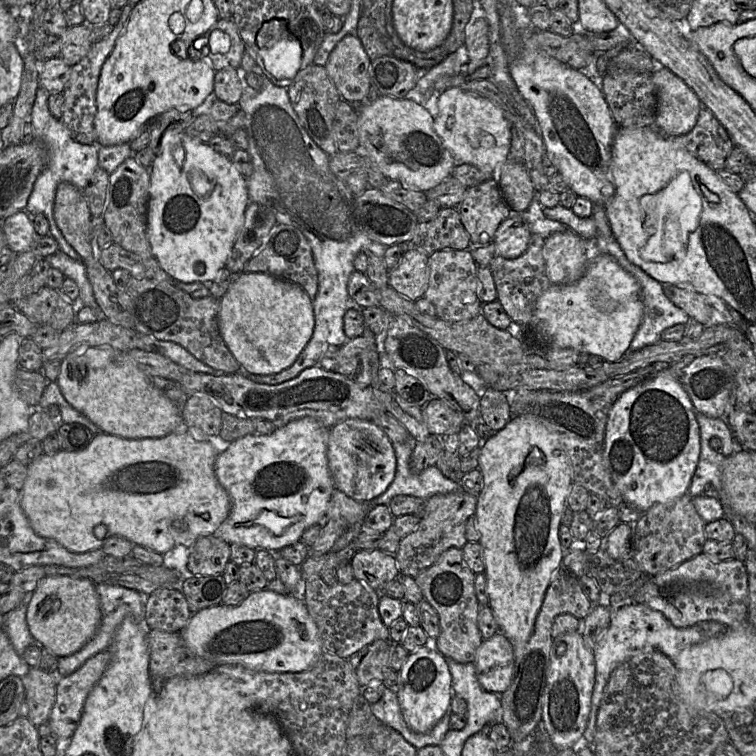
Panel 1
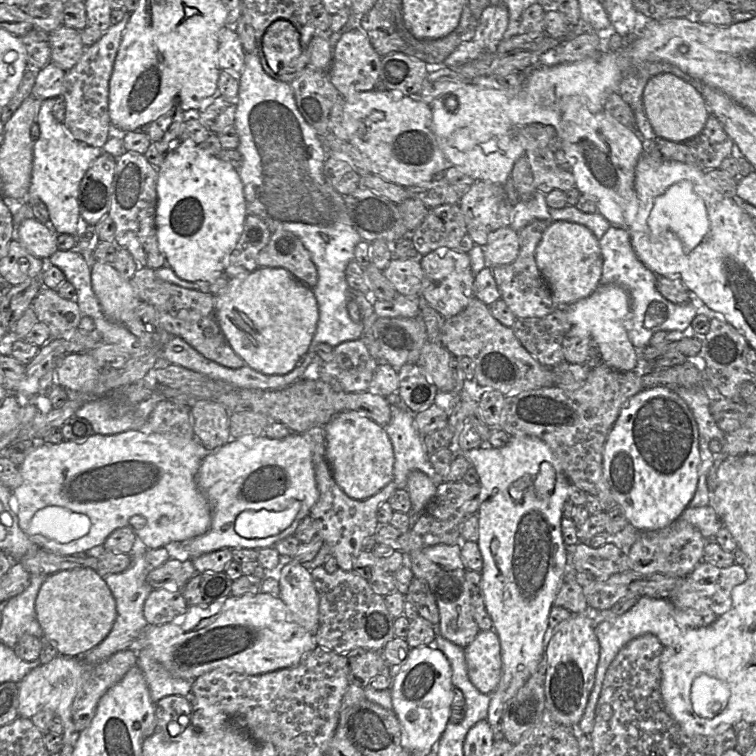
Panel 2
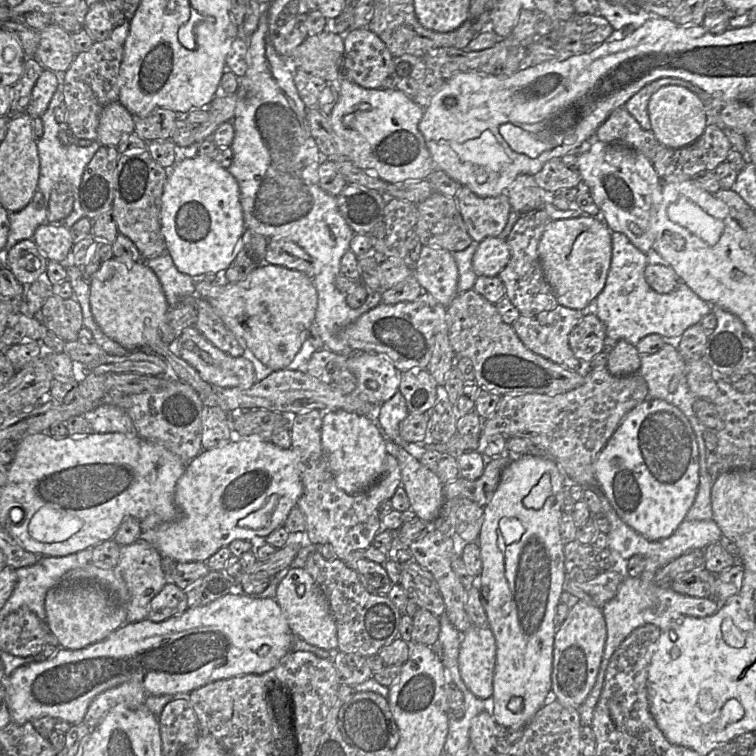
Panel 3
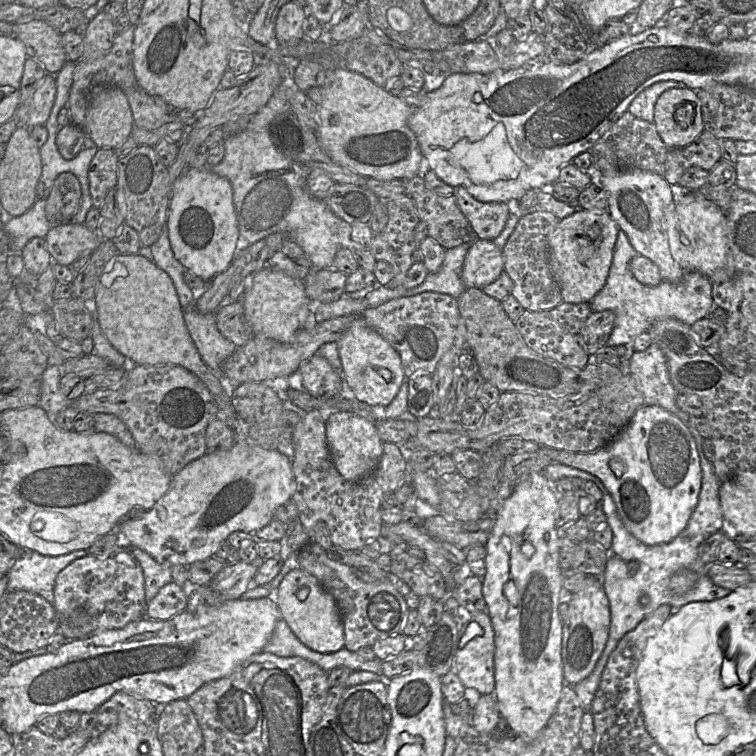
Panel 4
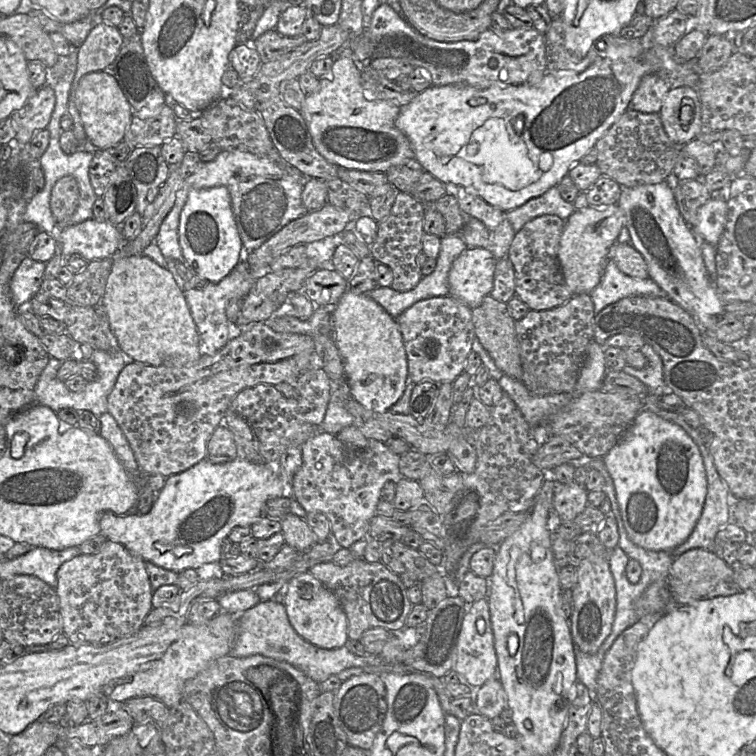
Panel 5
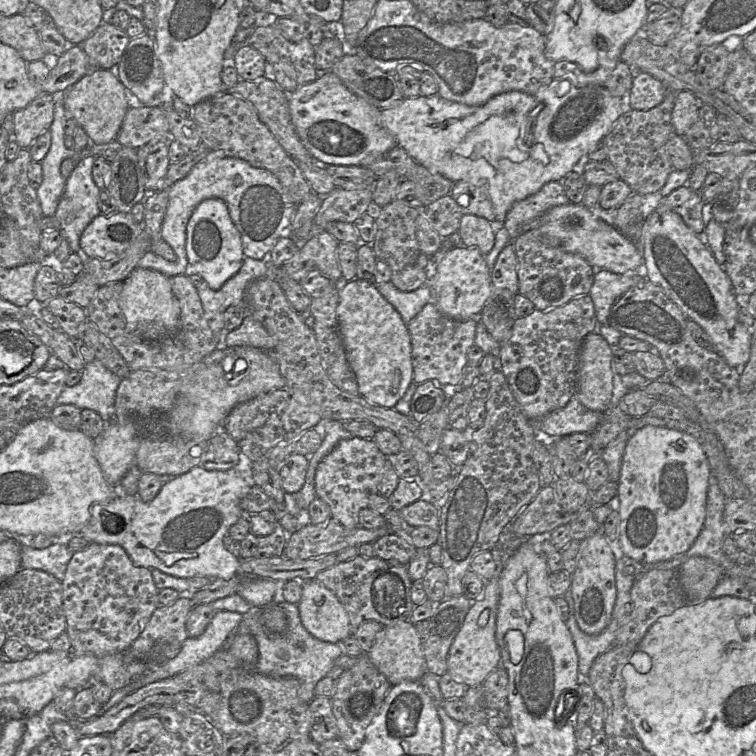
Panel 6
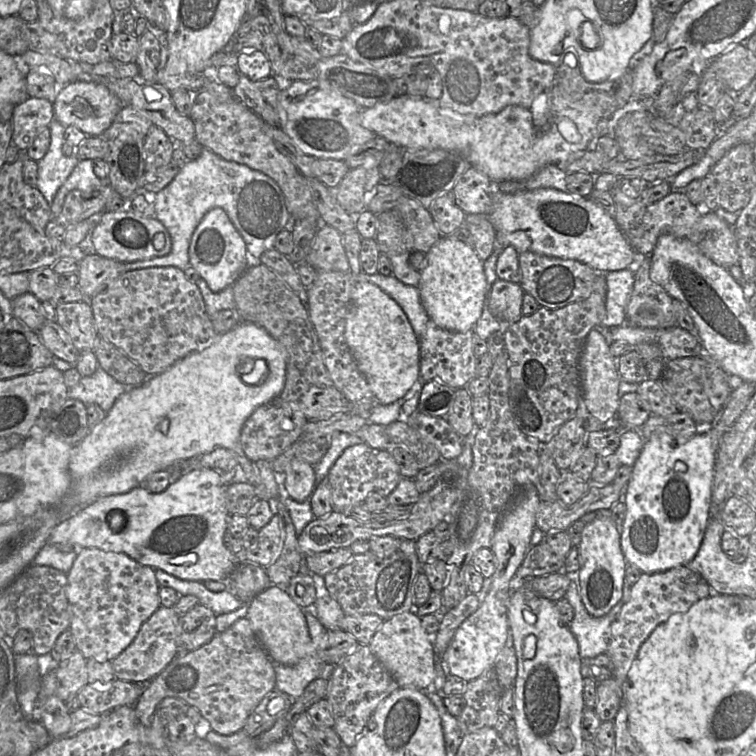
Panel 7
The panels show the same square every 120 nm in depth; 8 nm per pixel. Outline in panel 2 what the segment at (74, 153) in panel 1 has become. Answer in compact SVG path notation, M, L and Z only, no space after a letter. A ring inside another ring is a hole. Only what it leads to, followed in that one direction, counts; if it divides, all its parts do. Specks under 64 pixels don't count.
M55 98L42 100L36 117L35 123L40 127L40 136L33 145L33 167L26 202L13 215L13 239L17 239L16 233L20 223L34 218L32 205L40 201L47 206L49 219L58 234L66 233L80 237L89 226L80 213L80 182L92 162L103 150L102 147L92 147L77 140L63 123L57 121L52 114L54 103Z

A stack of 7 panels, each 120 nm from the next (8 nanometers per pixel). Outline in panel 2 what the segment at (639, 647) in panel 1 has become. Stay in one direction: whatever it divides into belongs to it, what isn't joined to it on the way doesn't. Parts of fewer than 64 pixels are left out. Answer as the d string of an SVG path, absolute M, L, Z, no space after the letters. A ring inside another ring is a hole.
M642 596L626 612L613 620L603 621L596 625L595 631L600 644L600 657L596 669L594 687L590 693L584 714L577 725L579 734L590 735L595 724L595 712L602 691L606 672L617 656L618 652L634 638L651 633L659 639L664 647L676 649L676 643L680 641L680 633L687 629L704 627L716 621L717 615L712 611L696 611L694 609L679 609L669 599L652 598Z

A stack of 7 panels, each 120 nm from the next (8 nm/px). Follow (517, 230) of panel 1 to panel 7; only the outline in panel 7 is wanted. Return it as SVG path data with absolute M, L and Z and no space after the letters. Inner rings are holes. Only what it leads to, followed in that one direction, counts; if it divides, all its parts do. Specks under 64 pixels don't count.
M442 235L426 253L426 265L420 271L418 288L422 305L429 319L437 326L451 332L474 330L474 326L482 314L487 293L483 261L470 245L465 244L452 235Z

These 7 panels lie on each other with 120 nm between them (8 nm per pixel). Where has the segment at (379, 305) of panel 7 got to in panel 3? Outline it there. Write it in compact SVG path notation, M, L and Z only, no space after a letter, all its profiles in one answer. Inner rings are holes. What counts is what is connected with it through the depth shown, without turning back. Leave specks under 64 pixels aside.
M352 352L348 367L357 379L358 395L366 397L372 405L387 402L399 391L402 373L379 354Z

